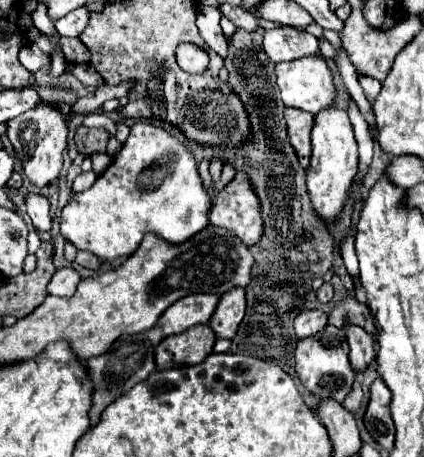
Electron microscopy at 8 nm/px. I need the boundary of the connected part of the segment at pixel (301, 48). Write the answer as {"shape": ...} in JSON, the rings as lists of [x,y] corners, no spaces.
{"shape":[[[294,26],[272,28],[264,32],[264,52],[272,62],[278,64],[284,60],[318,54],[318,40],[306,30]]]}

